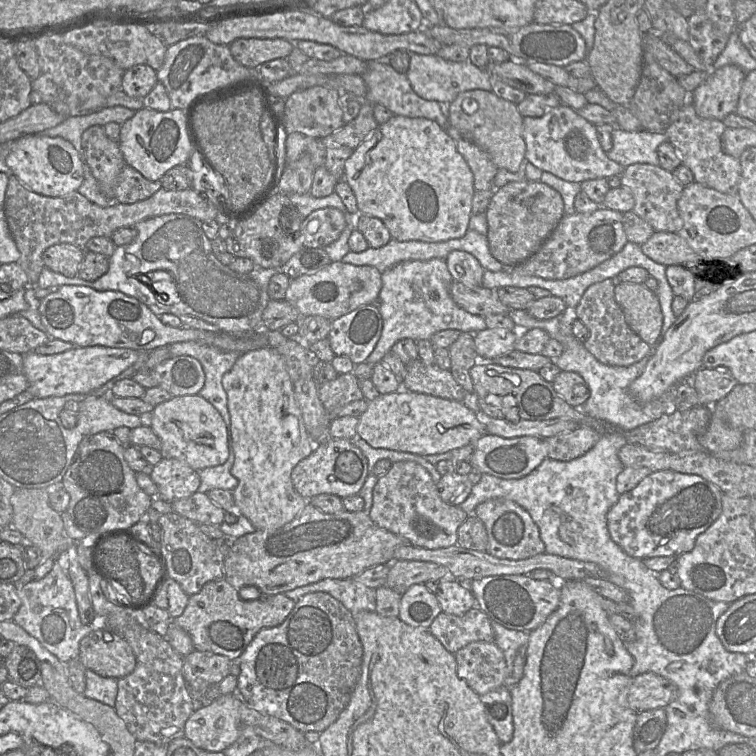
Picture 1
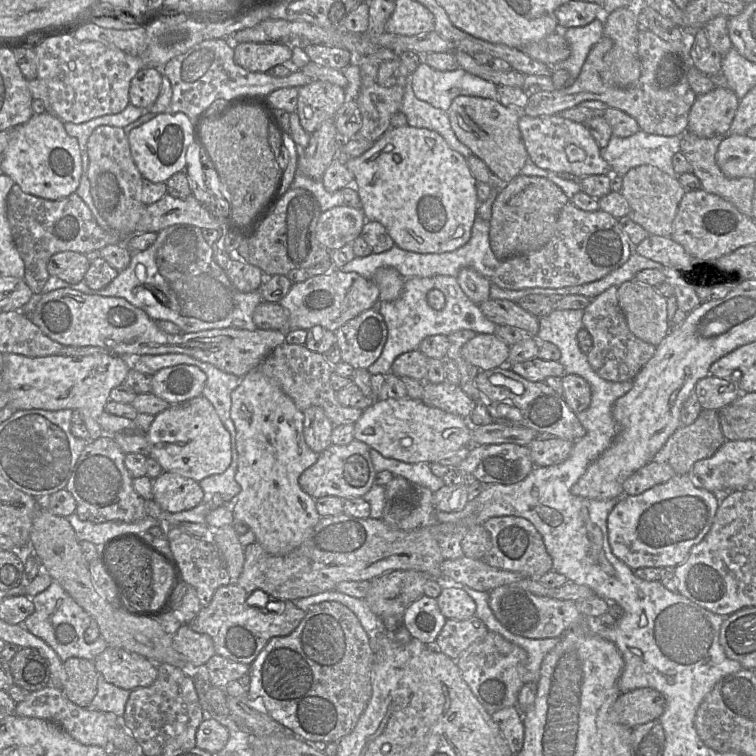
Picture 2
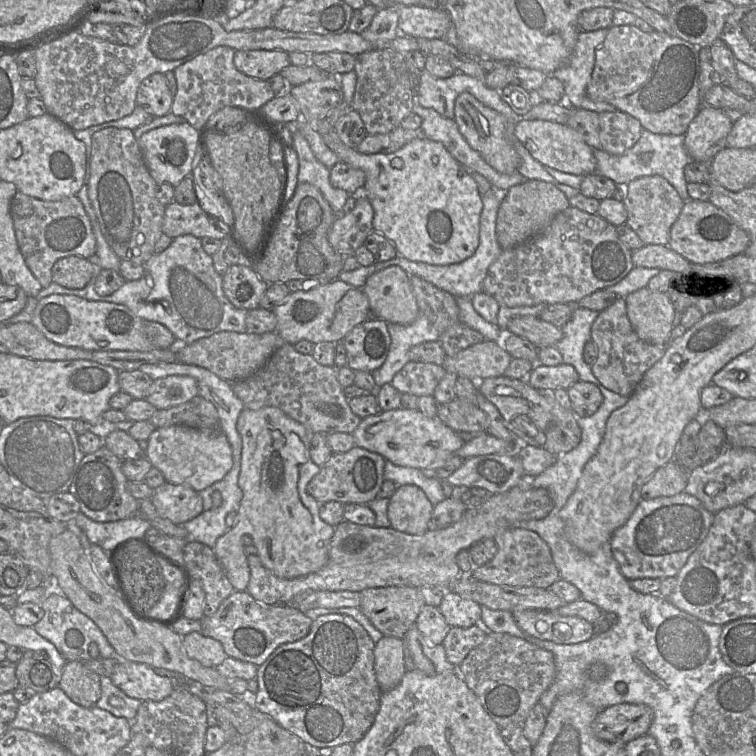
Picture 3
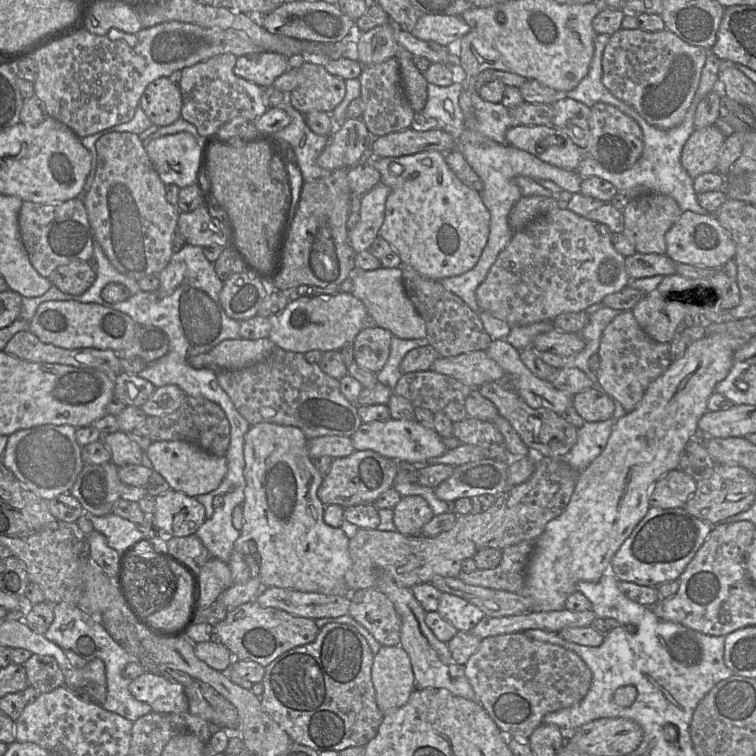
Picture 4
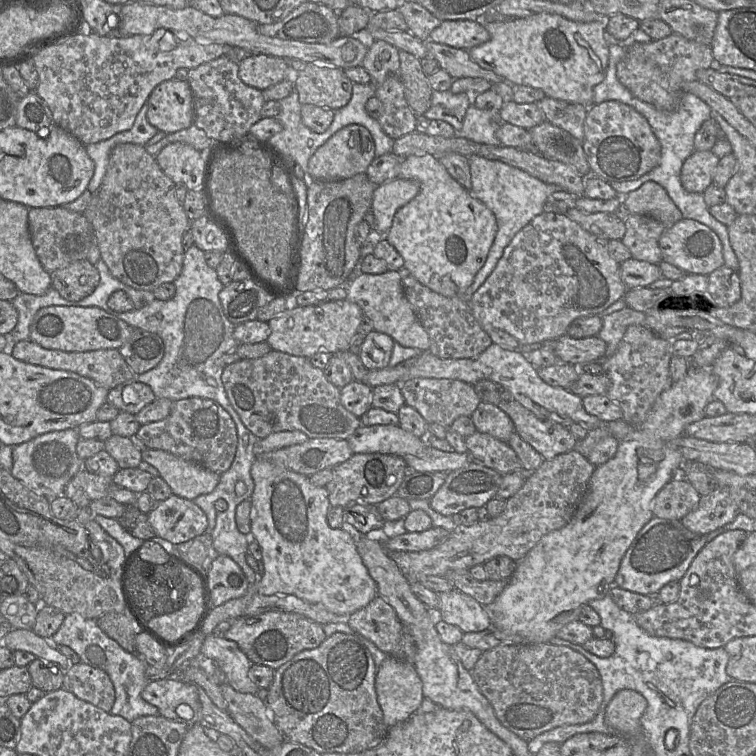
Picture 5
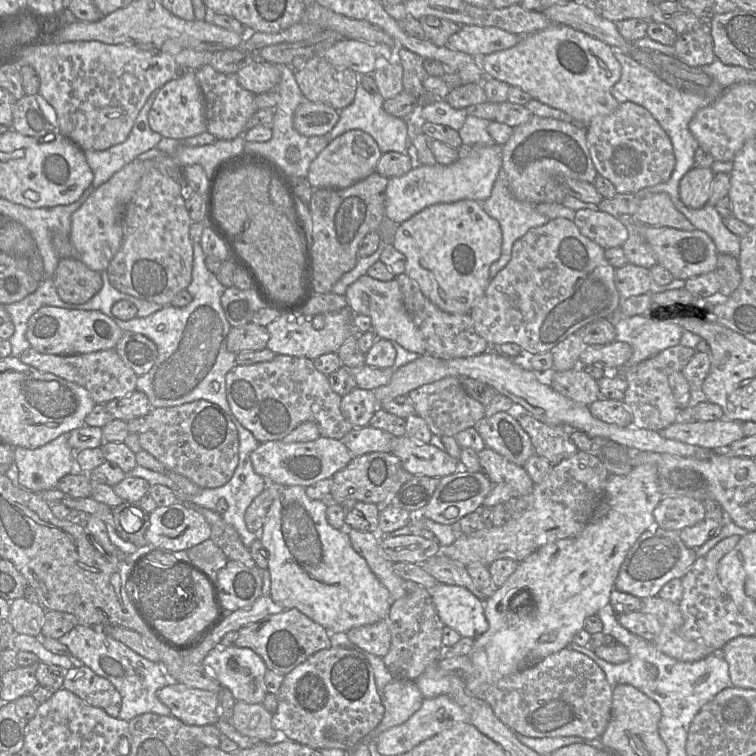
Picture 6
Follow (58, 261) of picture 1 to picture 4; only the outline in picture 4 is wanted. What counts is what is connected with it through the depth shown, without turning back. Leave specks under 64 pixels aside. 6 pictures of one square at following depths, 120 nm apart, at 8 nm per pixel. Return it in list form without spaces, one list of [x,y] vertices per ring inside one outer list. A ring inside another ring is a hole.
[[[74,260],[58,266],[49,277],[52,285],[61,292],[80,295],[87,291],[96,279],[93,261]]]

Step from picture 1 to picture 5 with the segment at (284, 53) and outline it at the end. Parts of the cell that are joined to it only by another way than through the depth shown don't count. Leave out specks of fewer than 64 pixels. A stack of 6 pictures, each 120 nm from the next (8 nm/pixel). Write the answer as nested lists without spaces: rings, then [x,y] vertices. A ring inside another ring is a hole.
[[[253,53],[238,63],[238,77],[244,84],[263,91],[292,78],[292,72],[284,58]]]

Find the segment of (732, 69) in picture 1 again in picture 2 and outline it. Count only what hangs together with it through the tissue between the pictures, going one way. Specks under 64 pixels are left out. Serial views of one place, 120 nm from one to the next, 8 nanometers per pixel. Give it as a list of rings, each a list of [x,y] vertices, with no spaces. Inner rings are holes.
[[[716,87],[706,94],[698,95],[689,113],[687,131],[701,138],[726,136],[739,101],[728,87]]]

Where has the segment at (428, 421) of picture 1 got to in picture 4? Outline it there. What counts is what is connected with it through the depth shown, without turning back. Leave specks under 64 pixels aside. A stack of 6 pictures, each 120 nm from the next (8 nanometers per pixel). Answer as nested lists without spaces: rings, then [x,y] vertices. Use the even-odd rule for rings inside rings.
[[[389,420],[362,423],[351,437],[355,450],[372,450],[384,457],[393,459],[399,464],[426,464],[426,462],[446,451],[447,447],[442,442],[434,429],[421,425],[416,420]]]

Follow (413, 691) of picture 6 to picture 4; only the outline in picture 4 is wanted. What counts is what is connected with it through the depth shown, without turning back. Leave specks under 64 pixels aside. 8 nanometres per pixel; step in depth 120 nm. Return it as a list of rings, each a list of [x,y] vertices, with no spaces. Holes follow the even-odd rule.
[[[400,645],[380,648],[374,656],[371,676],[384,715],[406,704],[416,688],[410,658]]]

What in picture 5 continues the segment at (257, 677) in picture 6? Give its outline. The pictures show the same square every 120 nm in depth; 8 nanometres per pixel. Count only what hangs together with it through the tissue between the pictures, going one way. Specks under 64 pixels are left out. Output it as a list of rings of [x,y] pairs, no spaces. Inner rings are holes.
[[[213,633],[206,636],[201,654],[213,660],[226,676],[226,682],[241,693],[256,695],[260,689],[250,680],[248,672],[254,664],[240,650],[237,643]]]

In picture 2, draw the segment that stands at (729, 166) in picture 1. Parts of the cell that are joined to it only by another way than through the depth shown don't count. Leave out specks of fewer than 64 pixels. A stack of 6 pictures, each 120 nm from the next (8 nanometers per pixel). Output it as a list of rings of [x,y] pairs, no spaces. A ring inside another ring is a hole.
[[[686,131],[681,135],[680,152],[684,154],[691,164],[693,169],[692,172],[699,178],[703,190],[724,198],[732,203],[741,213],[752,217],[753,196],[755,190],[754,178],[728,178],[721,172],[716,163],[716,153],[723,138],[723,135],[701,138]]]

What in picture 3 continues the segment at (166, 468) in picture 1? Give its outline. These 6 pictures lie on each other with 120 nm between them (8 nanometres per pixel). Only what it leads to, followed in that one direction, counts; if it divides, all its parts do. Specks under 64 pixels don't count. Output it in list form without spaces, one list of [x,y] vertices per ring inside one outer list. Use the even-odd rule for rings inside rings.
[[[165,482],[154,489],[151,499],[158,516],[176,525],[183,525],[204,511],[199,492],[185,485]]]

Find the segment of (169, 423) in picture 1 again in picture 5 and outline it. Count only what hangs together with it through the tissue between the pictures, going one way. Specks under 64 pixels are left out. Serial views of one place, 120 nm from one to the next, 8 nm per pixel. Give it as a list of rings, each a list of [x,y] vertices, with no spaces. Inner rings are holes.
[[[147,448],[141,452],[141,459],[157,469],[173,495],[191,501],[212,492],[220,480],[220,474],[163,450]]]

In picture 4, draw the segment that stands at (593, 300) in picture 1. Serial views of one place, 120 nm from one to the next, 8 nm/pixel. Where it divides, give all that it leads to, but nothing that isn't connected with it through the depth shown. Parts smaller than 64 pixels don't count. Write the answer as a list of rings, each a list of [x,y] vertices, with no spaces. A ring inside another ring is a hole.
[[[620,311],[601,335],[598,354],[601,365],[596,372],[602,390],[617,400],[627,413],[641,402],[649,385],[671,364],[670,343],[656,342],[640,327],[632,311]]]

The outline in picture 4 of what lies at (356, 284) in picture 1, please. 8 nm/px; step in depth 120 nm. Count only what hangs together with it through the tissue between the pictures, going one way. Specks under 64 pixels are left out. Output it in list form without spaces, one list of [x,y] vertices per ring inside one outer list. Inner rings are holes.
[[[348,292],[302,296],[290,300],[283,310],[268,317],[272,325],[269,338],[279,348],[302,354],[314,349],[340,351],[347,343],[353,343],[367,315],[363,302]]]

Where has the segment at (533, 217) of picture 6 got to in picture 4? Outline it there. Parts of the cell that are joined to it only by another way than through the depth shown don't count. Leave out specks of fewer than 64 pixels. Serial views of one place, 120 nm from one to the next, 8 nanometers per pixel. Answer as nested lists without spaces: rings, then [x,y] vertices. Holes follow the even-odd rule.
[[[465,127],[456,141],[455,150],[463,155],[466,162],[483,183],[480,195],[490,213],[490,231],[481,256],[472,269],[458,276],[441,279],[439,282],[446,290],[460,297],[471,310],[478,313],[481,310],[476,299],[476,289],[484,281],[499,253],[510,242],[514,234],[508,224],[508,215],[515,203],[523,196],[516,183],[516,178],[524,176],[532,179],[550,180],[572,194],[581,194],[581,182],[583,178],[576,171],[557,168],[539,160],[526,151],[511,145],[498,144],[476,131],[465,129]]]

